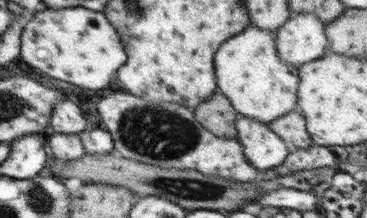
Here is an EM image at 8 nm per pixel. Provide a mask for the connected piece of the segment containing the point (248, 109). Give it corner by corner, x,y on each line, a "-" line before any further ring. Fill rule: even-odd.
249,25
241,33
229,37
215,52
216,91
221,91
231,101
239,116
268,124
297,109
298,67
280,59
276,41
275,32

